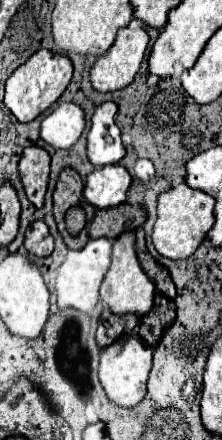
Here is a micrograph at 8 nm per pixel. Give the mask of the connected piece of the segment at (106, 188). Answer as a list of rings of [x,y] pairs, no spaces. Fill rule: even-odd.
[[[104,165],[94,169],[84,183],[84,197],[90,205],[98,209],[116,207],[124,203],[128,187],[130,187],[130,173],[122,165]]]

